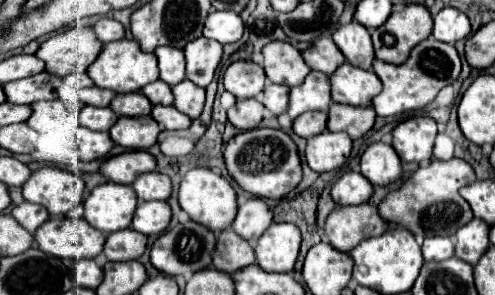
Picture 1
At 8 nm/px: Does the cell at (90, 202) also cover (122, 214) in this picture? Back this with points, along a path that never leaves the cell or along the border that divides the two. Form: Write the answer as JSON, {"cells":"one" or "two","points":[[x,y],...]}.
{"cells":"one","points":[[106,202]]}

